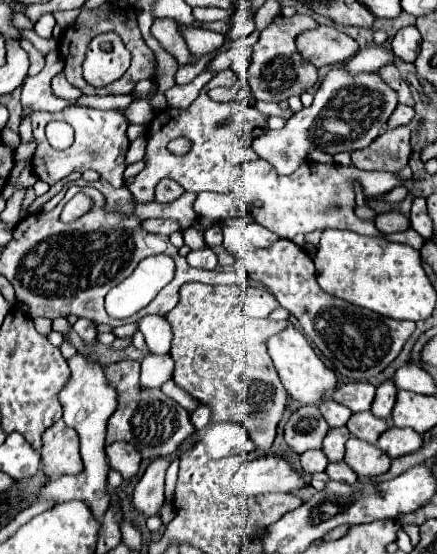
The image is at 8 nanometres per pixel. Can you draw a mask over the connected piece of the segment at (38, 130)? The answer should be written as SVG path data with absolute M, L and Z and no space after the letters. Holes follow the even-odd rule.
M69 106L61 112L41 112L35 110L31 114L31 126L33 126L33 136L37 142L37 150L33 154L33 170L37 178L45 180L47 184L55 184L61 178L69 176L71 172L85 172L85 170L95 170L99 172L107 182L111 182L115 188L123 186L123 172L125 172L125 152L129 148L129 138L127 138L127 118L123 110L93 110L93 108L81 108L81 106ZM53 120L63 120L73 126L75 130L75 142L67 150L53 150L47 144L45 138L45 126Z

